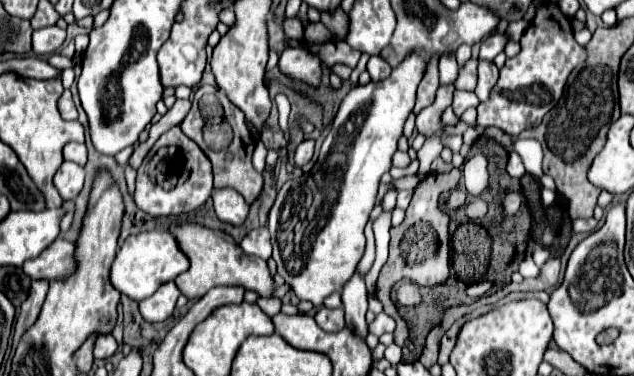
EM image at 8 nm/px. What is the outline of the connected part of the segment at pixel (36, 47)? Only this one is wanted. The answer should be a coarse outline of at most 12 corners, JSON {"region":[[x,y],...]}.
{"region":[[57,25],[33,31],[33,53],[49,55],[65,41]]}

